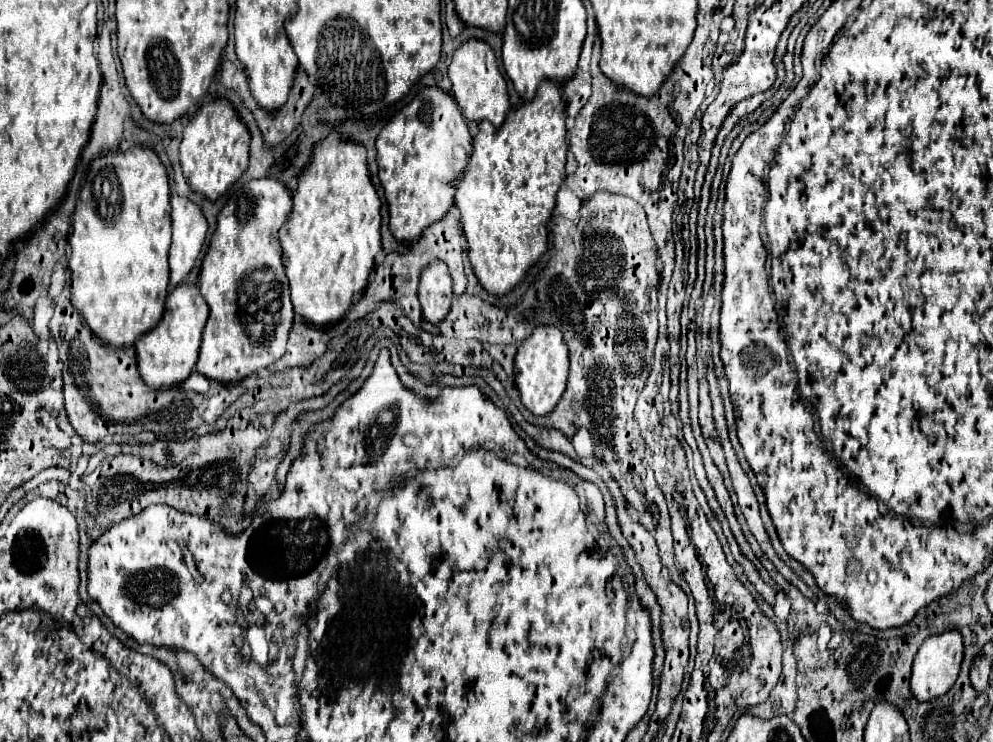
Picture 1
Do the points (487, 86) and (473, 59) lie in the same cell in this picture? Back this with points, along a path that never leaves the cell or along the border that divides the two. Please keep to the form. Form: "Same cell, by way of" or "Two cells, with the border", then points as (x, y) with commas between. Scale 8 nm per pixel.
Same cell, by way of (470, 77)

